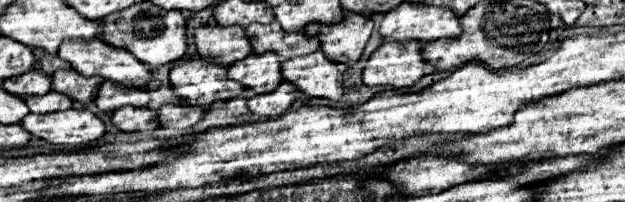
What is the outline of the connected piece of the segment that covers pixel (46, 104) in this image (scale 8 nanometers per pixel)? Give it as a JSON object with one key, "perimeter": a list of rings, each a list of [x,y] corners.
{"perimeter":[[[50,91],[50,93],[42,95],[42,97],[40,95],[28,95],[28,97],[24,97],[24,103],[34,113],[52,113],[52,111],[64,111],[64,109],[74,107],[70,97],[60,95],[56,91]]]}

